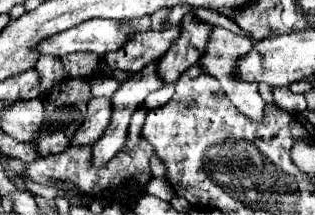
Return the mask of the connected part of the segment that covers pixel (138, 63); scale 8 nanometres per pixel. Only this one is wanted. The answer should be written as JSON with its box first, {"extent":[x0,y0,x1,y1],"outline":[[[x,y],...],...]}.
{"extent":[105,26,181,72],"outline":[[[181,26],[163,32],[155,32],[155,30],[139,32],[135,34],[133,42],[127,42],[121,50],[105,54],[105,62],[113,70],[115,68],[129,72],[143,70],[149,62],[155,62],[157,58],[161,58],[161,54],[165,54],[165,50],[169,50],[169,46],[173,46],[177,34],[181,34]]]}

